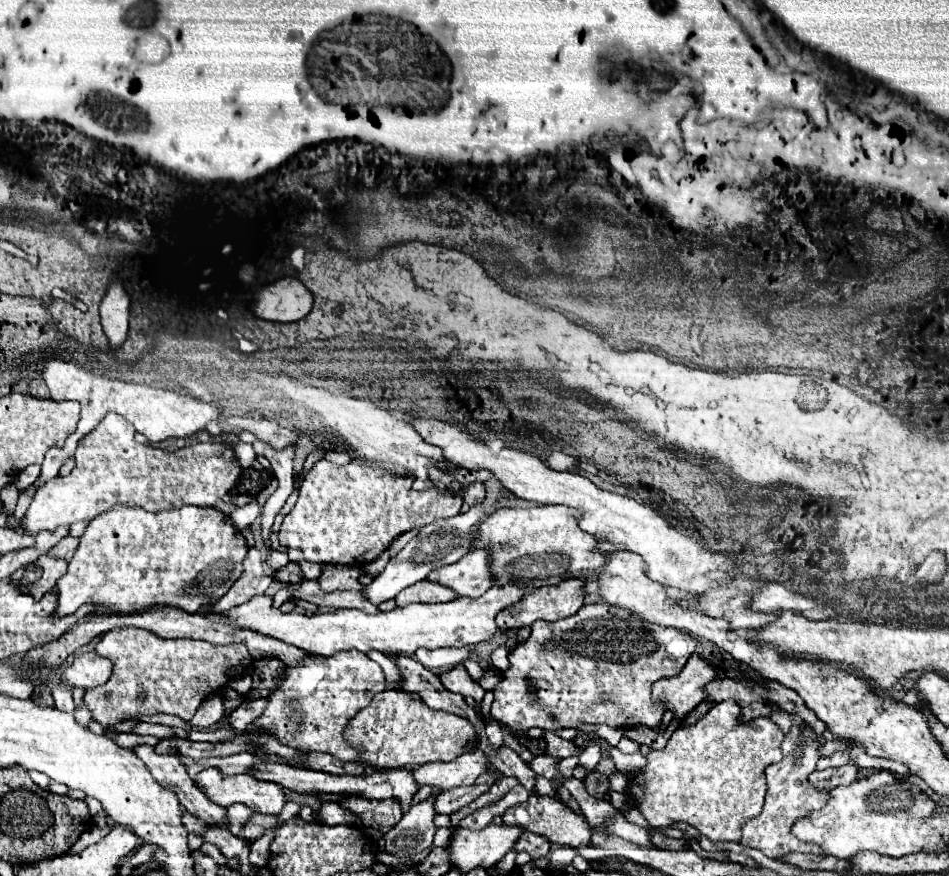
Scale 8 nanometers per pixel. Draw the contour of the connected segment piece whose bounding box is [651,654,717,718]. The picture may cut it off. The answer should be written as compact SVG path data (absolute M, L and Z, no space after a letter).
M693 654L685 668L679 672L679 676L673 678L661 678L653 686L651 698L661 702L665 698L667 712L673 712L675 718L683 718L687 712L691 712L703 698L703 686L713 680L717 674L713 666L709 666L703 658Z

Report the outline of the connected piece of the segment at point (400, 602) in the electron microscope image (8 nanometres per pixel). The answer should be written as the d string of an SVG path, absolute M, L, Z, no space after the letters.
M417 582L415 586L407 586L407 590L399 592L395 596L397 606L409 606L413 602L449 602L455 598L455 592L441 586L441 584L433 584L433 582Z

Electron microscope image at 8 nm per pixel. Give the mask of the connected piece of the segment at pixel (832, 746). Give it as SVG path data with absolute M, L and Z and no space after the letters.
M831 740L831 742L825 742L825 744L819 748L819 754L821 754L821 756L829 756L829 754L841 752L841 750L845 750L845 748L849 748L849 746L845 746L843 740Z

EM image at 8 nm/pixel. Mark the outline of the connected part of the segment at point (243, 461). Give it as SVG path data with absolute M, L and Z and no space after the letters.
M237 442L237 448L235 448L235 456L237 456L237 460L239 460L239 464L243 466L243 468L249 468L251 466L251 462L255 460L255 450L253 450L253 446L251 444L243 444L243 442Z

